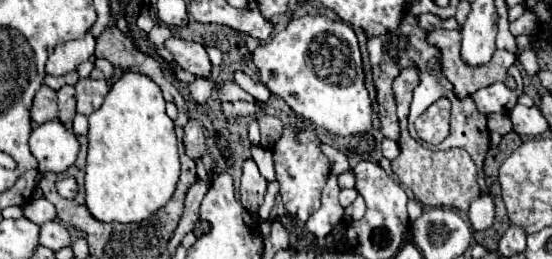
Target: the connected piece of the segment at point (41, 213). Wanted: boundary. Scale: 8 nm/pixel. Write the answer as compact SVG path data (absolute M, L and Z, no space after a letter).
M32 199L22 207L22 213L26 219L30 219L36 225L42 225L46 221L54 221L56 219L56 209L50 201L42 199Z

